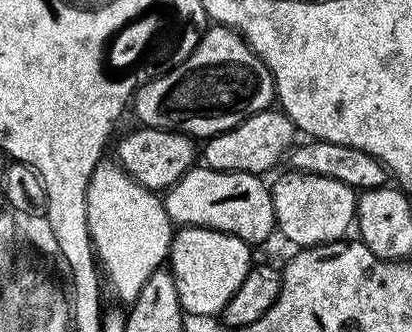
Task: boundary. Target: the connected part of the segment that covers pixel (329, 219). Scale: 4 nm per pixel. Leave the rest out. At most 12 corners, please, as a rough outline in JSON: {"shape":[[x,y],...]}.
{"shape":[[318,174],[271,181],[276,232],[297,249],[343,241],[357,189]]}

